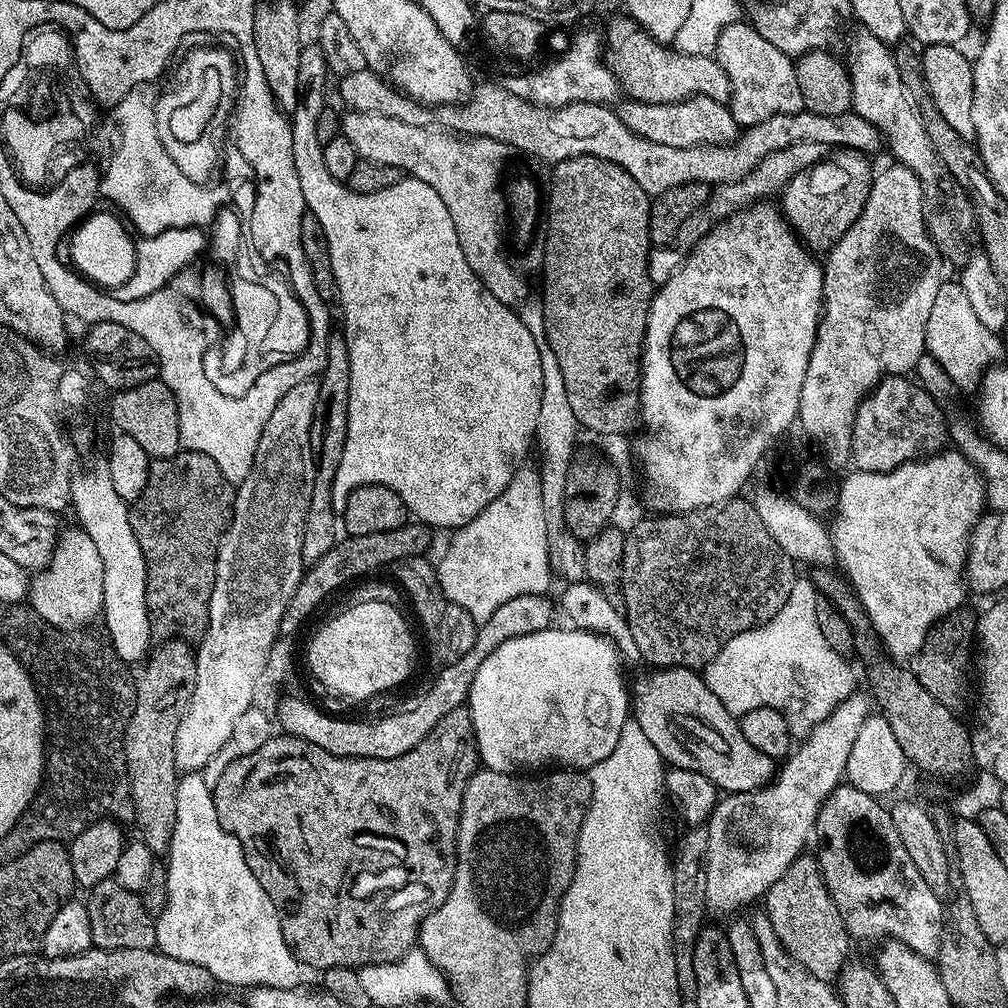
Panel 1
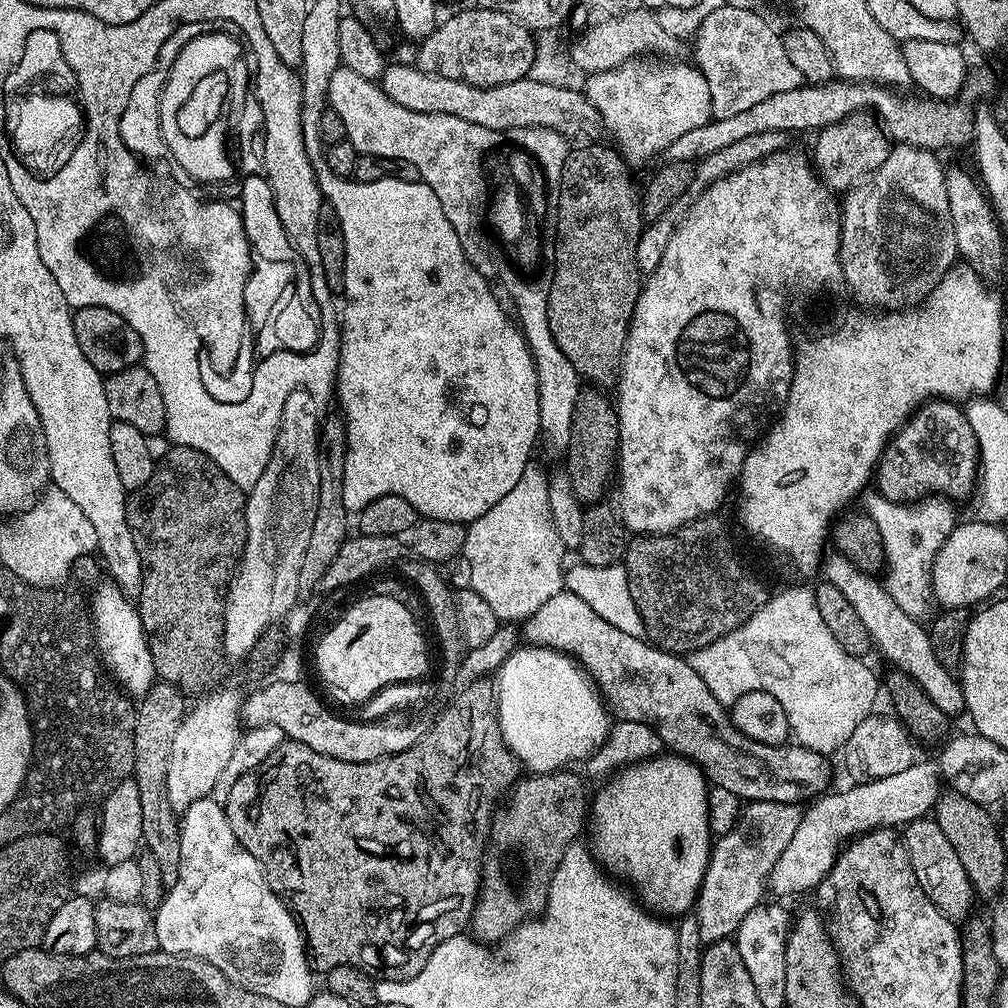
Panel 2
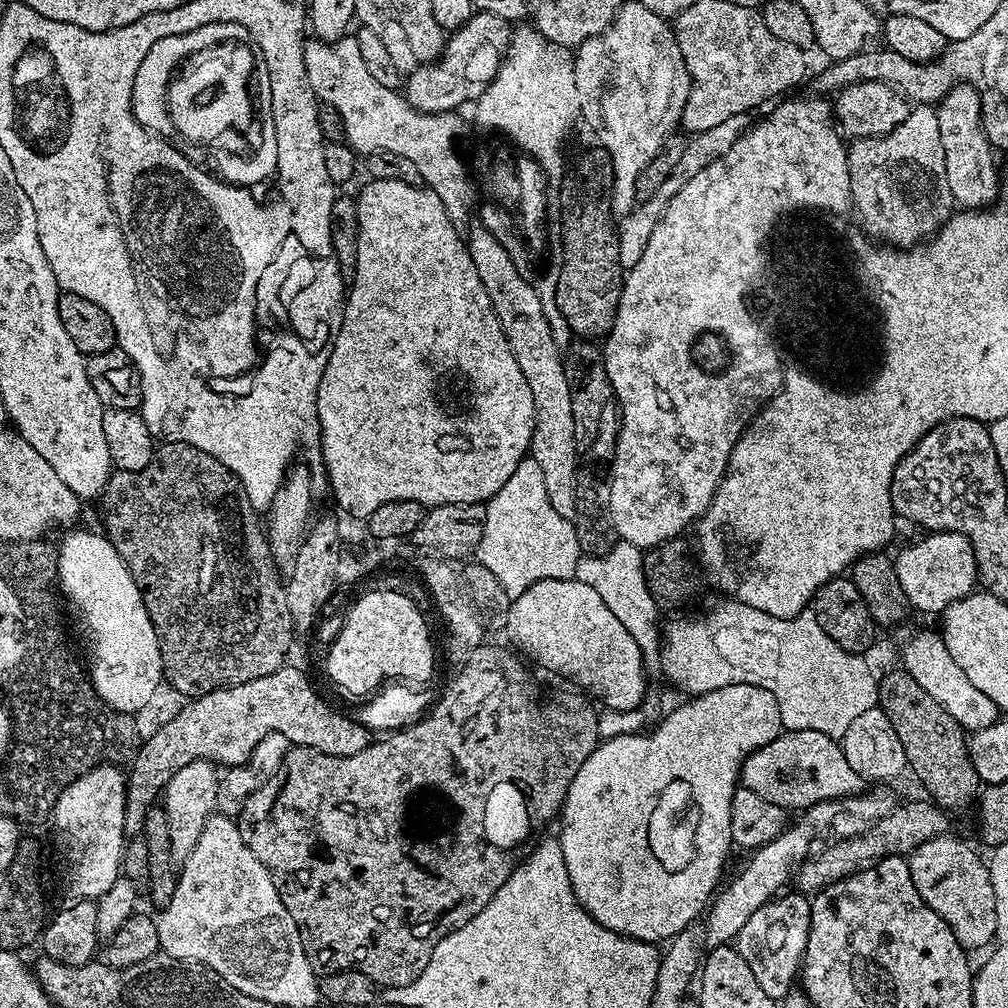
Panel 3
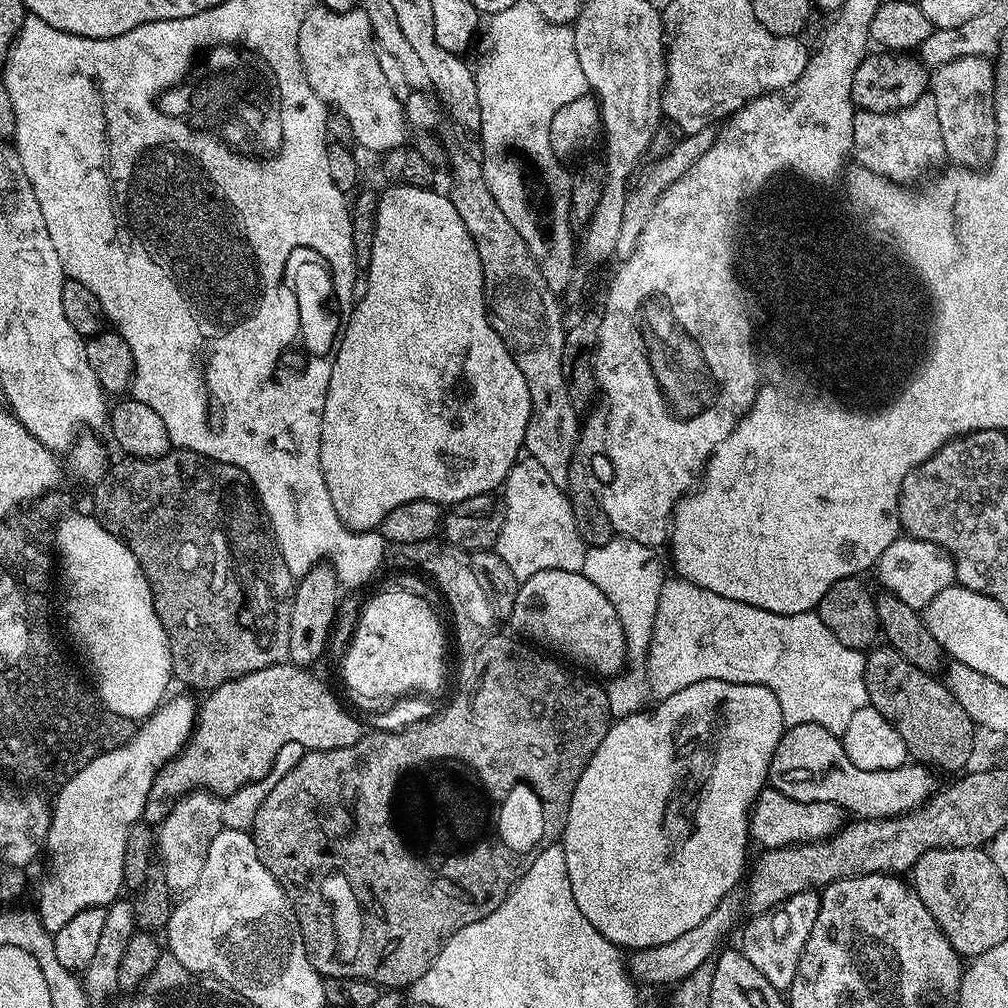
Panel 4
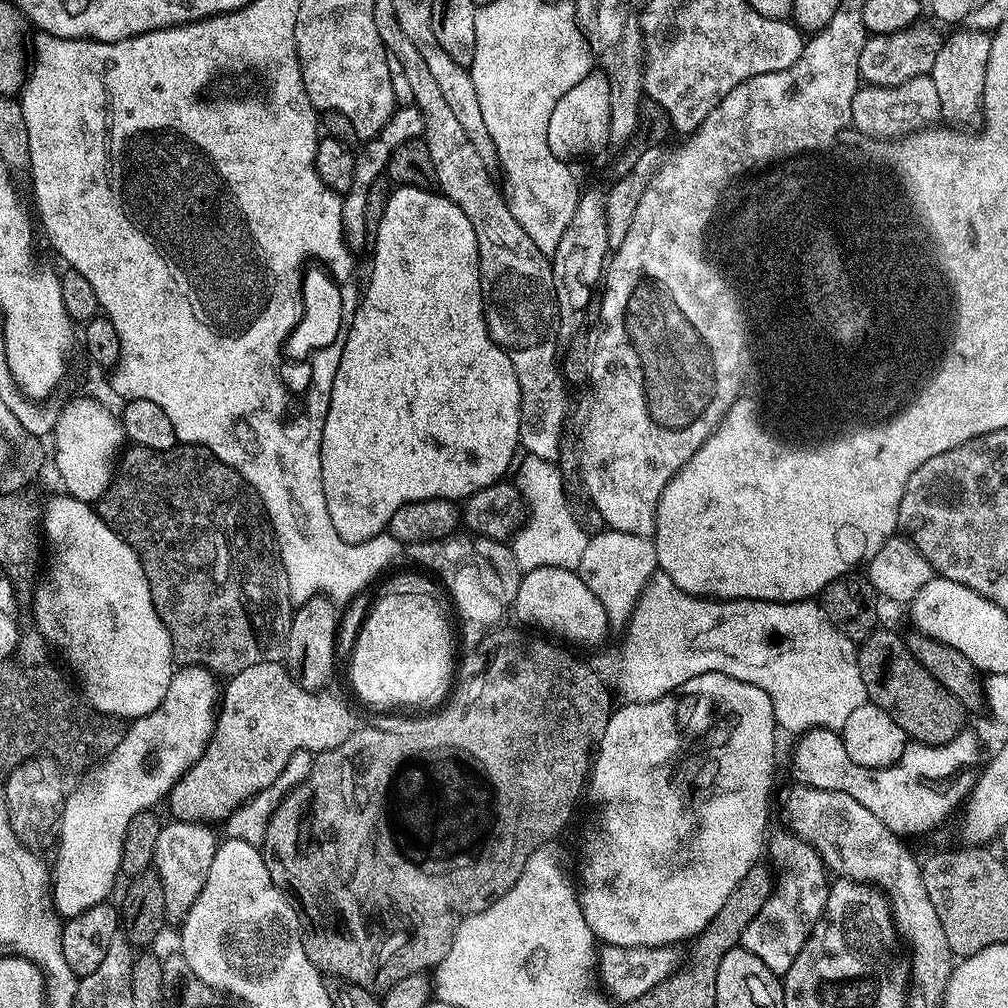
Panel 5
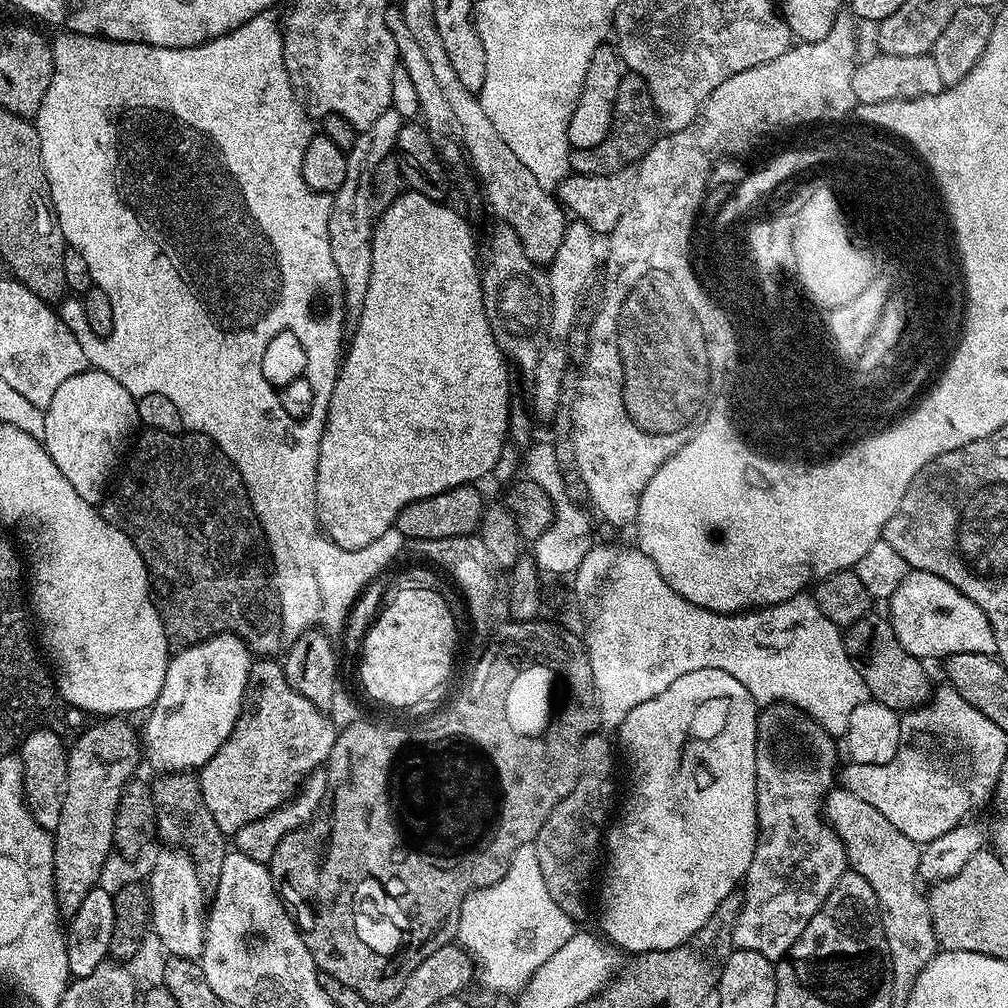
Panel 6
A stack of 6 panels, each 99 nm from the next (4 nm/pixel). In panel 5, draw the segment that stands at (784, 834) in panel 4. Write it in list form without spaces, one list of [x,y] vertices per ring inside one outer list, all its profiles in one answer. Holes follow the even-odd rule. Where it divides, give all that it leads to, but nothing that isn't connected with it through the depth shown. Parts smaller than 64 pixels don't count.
[[[796,786],[788,796],[788,816],[792,819],[791,829],[816,848],[816,853],[824,859],[824,867],[829,870],[836,868],[835,875],[845,880],[858,880],[879,890],[886,897],[892,914],[892,923],[896,925],[896,934],[906,944],[907,955],[916,952],[916,992],[942,992],[946,988],[948,978],[954,967],[954,957],[950,950],[950,942],[946,942],[946,934],[942,930],[942,918],[934,910],[930,902],[930,894],[926,894],[926,882],[922,882],[921,861],[912,857],[905,841],[890,831],[886,825],[862,802],[850,798],[850,794],[842,794],[838,790],[818,790],[807,786]]]

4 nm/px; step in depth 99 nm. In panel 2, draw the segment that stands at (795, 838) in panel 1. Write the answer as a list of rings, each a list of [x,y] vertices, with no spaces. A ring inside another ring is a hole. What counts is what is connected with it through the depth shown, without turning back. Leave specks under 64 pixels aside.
[[[753,800],[743,805],[740,818],[730,831],[715,837],[694,905],[701,945],[735,937],[742,918],[765,899],[770,870],[774,870],[774,862],[782,858],[782,850],[790,846],[790,838],[794,838],[794,830],[798,830],[801,815],[799,803]]]

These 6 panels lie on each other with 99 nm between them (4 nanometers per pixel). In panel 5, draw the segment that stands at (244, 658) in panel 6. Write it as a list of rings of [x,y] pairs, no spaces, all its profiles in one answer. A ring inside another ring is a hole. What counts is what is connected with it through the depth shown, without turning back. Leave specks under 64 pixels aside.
[[[184,666],[173,671],[166,698],[162,698],[162,702],[150,714],[135,717],[131,721],[120,745],[110,758],[103,761],[96,781],[85,792],[67,793],[58,825],[60,849],[56,852],[56,865],[53,863],[50,868],[52,906],[61,917],[77,916],[90,906],[103,904],[109,899],[108,895],[116,884],[116,876],[121,875],[122,842],[126,838],[126,826],[130,826],[132,817],[149,811],[153,807],[152,800],[158,799],[160,792],[162,796],[171,785],[177,784],[206,750],[208,739],[212,737],[212,728],[216,724],[218,701],[222,696],[221,685],[216,685],[215,679],[217,677],[211,671],[201,666]]]

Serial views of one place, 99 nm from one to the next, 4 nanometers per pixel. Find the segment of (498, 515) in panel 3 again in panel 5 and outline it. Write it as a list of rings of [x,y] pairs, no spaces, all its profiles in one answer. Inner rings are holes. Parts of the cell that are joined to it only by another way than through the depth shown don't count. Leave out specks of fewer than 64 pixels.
[[[525,455],[523,459],[515,465],[514,483],[526,497],[527,520],[510,540],[514,558],[518,558],[518,566],[524,572],[542,566],[576,570],[590,536],[582,530],[582,526],[578,526],[578,522],[574,522],[574,517],[570,514],[563,490],[564,475],[553,461],[546,458]]]

